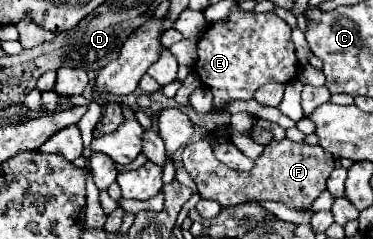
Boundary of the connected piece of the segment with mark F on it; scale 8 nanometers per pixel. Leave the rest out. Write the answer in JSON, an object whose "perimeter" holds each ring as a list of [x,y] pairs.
{"perimeter":[[[200,139],[188,143],[182,151],[182,161],[190,177],[194,179],[198,193],[202,199],[218,201],[222,207],[246,203],[246,201],[278,201],[290,209],[310,209],[316,197],[326,189],[326,179],[334,169],[334,157],[320,149],[320,145],[306,145],[306,143],[292,143],[284,141],[270,141],[264,145],[262,155],[256,159],[256,165],[250,173],[232,171],[214,155],[214,139]]]}

